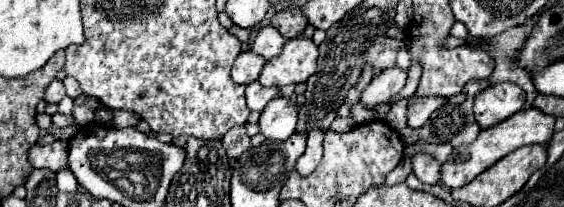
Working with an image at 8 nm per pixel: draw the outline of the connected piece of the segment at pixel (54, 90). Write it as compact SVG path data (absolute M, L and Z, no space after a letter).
M53 80L45 92L45 100L47 102L61 102L61 98L65 96L65 86L61 80Z

